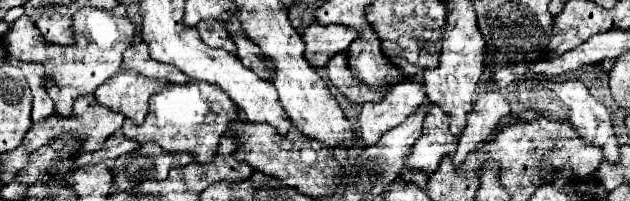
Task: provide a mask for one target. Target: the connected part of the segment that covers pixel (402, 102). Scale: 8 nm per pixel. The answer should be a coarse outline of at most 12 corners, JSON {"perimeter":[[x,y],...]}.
{"perimeter":[[406,79],[380,103],[364,103],[358,131],[366,145],[404,123],[426,99]]}

